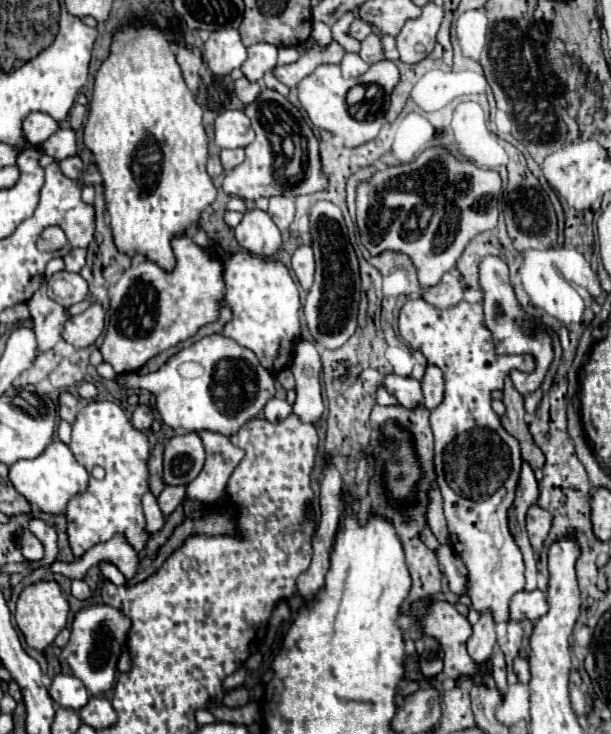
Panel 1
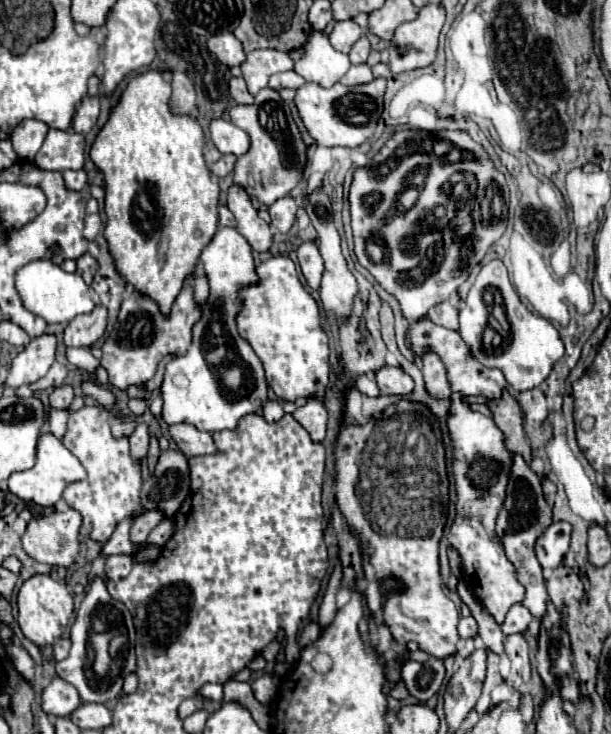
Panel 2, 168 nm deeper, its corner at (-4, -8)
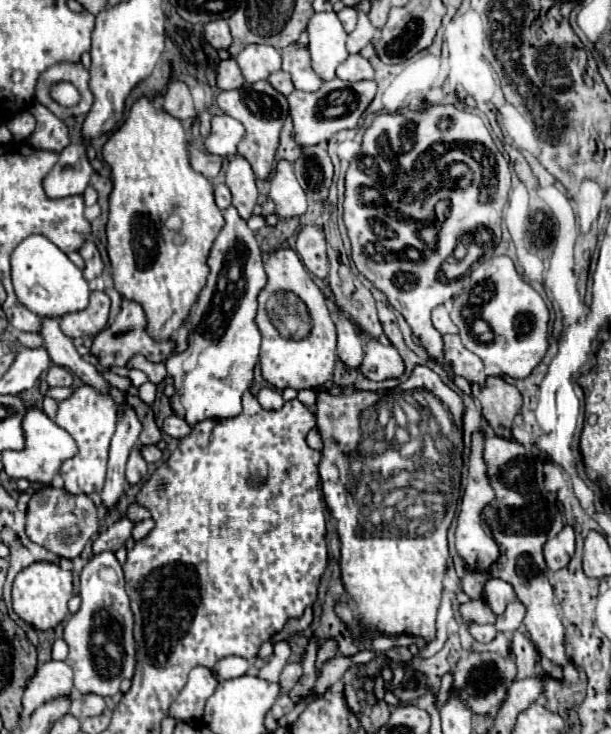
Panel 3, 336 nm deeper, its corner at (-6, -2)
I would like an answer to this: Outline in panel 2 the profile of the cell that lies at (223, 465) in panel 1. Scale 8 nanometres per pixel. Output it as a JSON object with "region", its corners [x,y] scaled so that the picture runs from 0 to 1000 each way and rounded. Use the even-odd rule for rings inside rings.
{"region":[[[283,579],[277,582],[280,595],[290,601],[290,609],[303,614],[303,620],[349,620],[355,617],[352,601],[345,590],[332,590],[316,579]]]}

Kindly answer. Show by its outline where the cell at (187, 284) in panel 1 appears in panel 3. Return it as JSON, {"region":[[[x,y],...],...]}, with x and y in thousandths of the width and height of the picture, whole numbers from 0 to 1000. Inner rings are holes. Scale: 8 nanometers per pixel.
{"region":[[[201,407],[198,413],[198,424],[191,429],[191,435],[185,437],[185,443],[178,443],[175,448],[169,448],[162,456],[155,456],[152,462],[152,470],[149,470],[149,484],[162,489],[162,497],[169,503],[178,503],[185,497],[191,500],[205,500],[205,495],[231,481],[237,484],[244,492],[267,492],[280,484],[283,478],[283,465],[270,465],[270,467],[260,467],[260,465],[250,465],[241,451],[237,451],[237,443],[241,443],[241,435],[237,435],[237,426],[231,421],[231,416],[224,416],[221,410],[211,410],[211,407]]]}

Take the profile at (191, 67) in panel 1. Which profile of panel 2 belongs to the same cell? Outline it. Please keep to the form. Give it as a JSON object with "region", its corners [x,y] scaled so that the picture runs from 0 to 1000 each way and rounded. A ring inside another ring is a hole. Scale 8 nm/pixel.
{"region":[[[283,97],[283,151],[313,154],[319,149],[319,119],[306,99]]]}

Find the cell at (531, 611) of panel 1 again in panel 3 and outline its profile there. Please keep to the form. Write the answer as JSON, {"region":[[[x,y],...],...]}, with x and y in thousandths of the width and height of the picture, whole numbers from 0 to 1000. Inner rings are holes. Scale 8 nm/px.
{"region":[[[840,819],[830,824],[830,830],[820,838],[813,838],[810,854],[813,854],[813,860],[833,865],[853,854],[856,841],[859,841],[859,827],[849,819]]]}

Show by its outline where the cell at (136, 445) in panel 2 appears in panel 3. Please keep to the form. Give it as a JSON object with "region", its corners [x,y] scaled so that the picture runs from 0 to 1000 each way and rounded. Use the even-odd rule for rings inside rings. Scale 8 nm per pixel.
{"region":[[[221,606],[221,609],[218,609],[218,617],[211,620],[211,628],[208,628],[208,658],[211,658],[211,661],[221,661],[221,658],[227,658],[237,647],[241,647],[241,631],[234,628],[234,623],[231,623],[231,617],[227,617],[227,609]]]}

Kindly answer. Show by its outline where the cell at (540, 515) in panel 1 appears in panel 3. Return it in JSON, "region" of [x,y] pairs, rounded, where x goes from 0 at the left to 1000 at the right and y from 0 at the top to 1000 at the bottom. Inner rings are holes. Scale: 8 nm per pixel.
{"region":[[[925,715],[925,721],[912,732],[892,740],[892,764],[902,778],[928,772],[938,753],[941,753],[941,726],[931,715]]]}

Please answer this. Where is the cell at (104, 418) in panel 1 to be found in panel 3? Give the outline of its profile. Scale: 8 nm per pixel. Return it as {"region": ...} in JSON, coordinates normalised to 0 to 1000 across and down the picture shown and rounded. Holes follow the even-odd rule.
{"region":[[[146,525],[123,527],[113,544],[103,544],[93,549],[90,576],[103,582],[126,604],[126,617],[116,625],[103,628],[97,636],[97,644],[106,655],[106,666],[113,672],[139,672],[139,674],[159,677],[172,658],[178,604],[182,604],[182,593],[188,590],[188,576],[191,576],[191,554],[188,554],[185,541],[162,535]]]}

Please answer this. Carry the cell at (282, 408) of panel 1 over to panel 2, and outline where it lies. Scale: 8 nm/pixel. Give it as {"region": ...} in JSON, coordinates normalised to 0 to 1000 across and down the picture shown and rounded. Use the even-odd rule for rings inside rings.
{"region":[[[437,546],[437,549],[434,549],[434,554],[430,554],[430,568],[434,568],[437,576],[453,576],[463,565],[466,565],[466,560],[463,560],[460,549],[453,549],[453,546]]]}

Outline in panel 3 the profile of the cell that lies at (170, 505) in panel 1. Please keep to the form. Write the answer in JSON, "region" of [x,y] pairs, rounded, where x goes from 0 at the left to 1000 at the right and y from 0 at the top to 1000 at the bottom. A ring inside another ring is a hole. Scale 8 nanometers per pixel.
{"region":[[[198,704],[191,713],[175,718],[172,723],[165,723],[159,729],[159,734],[152,737],[152,753],[162,756],[169,751],[191,751],[195,745],[201,745],[208,732],[214,732],[218,715],[221,715],[218,710],[211,710],[208,704]]]}

